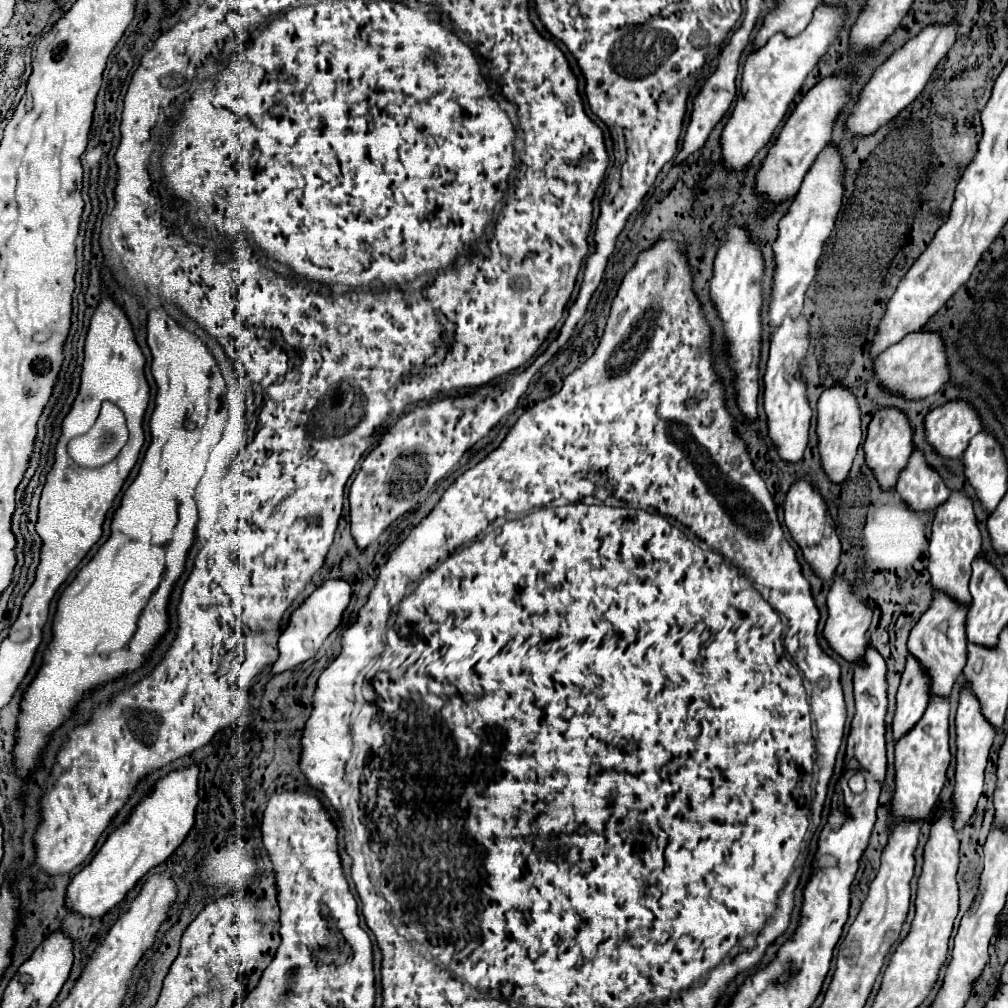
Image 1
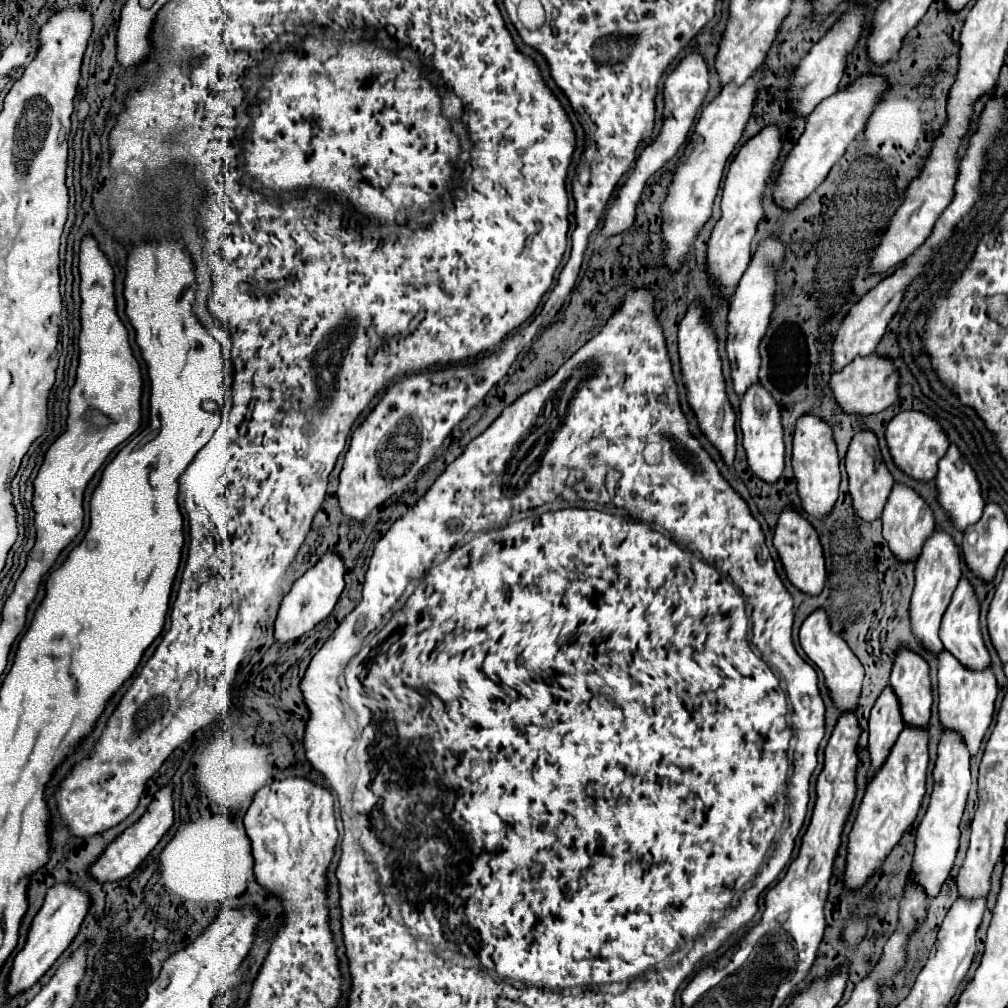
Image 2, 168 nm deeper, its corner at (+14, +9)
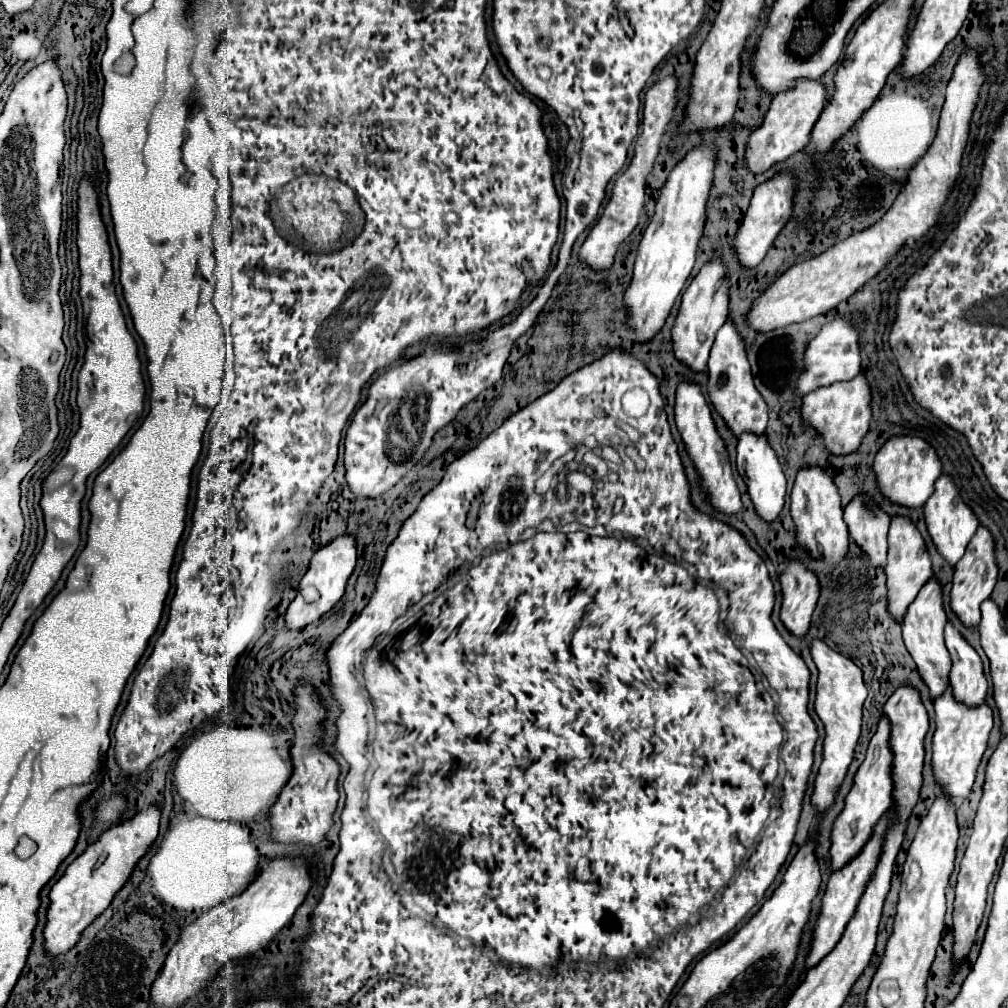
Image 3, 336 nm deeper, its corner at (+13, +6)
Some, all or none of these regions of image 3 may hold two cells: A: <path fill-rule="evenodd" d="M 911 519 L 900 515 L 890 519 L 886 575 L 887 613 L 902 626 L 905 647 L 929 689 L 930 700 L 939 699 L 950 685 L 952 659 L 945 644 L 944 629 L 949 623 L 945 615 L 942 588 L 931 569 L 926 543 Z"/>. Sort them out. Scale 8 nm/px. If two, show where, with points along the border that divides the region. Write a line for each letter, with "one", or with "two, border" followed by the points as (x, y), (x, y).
A: two, border (933, 577), (920, 588), (906, 609), (901, 623)

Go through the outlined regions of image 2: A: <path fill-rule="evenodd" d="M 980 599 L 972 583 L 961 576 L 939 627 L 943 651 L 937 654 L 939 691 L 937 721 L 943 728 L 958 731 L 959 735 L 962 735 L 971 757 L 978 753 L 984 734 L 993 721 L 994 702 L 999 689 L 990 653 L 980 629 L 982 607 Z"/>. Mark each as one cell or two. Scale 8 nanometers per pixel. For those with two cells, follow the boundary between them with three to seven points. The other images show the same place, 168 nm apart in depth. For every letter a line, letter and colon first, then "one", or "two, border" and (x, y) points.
A: two, border (943, 649), (946, 648), (963, 664), (973, 669), (981, 669), (988, 663), (990, 664)

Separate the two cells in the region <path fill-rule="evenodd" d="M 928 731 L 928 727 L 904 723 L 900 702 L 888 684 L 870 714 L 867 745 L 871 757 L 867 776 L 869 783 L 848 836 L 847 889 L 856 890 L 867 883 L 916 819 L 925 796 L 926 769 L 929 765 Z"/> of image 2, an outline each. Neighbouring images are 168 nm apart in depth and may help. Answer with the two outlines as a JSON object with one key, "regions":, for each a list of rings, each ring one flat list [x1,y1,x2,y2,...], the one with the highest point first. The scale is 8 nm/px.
{"regions":[[[887,685,874,703,869,719,868,751,871,764,867,776,873,779,876,770,884,763,890,749,904,727,900,702,891,685]],[[904,724,900,736,882,766,869,780,857,817,848,836,845,887,856,890,880,868,885,857,900,842,916,819,925,796,926,769,929,765,928,727]]]}

